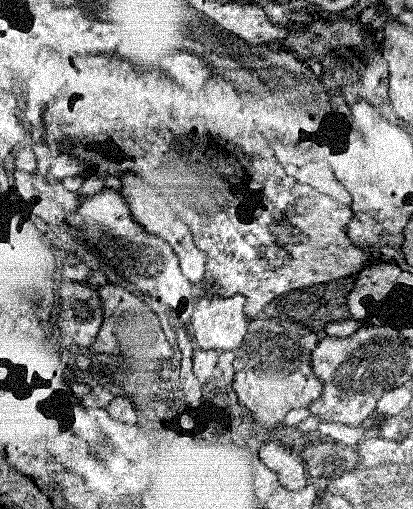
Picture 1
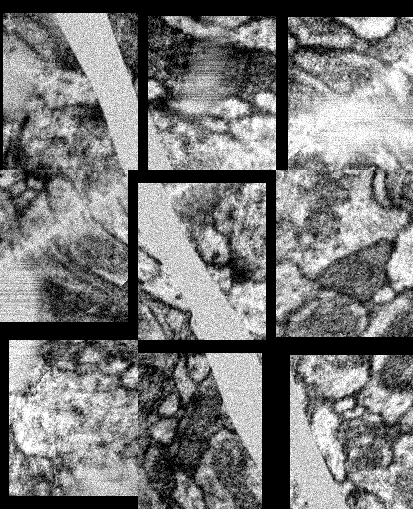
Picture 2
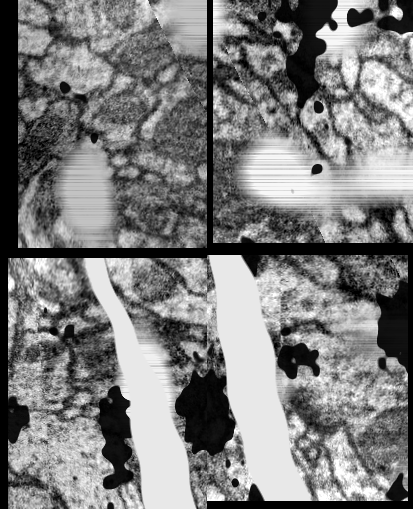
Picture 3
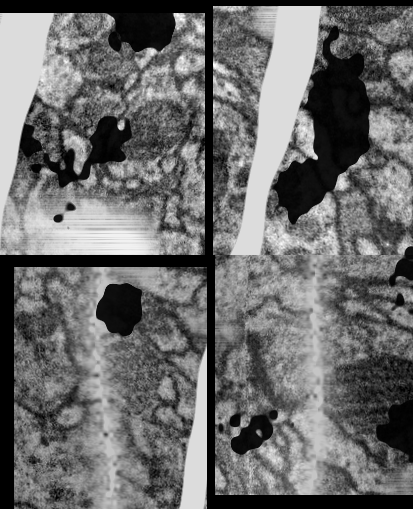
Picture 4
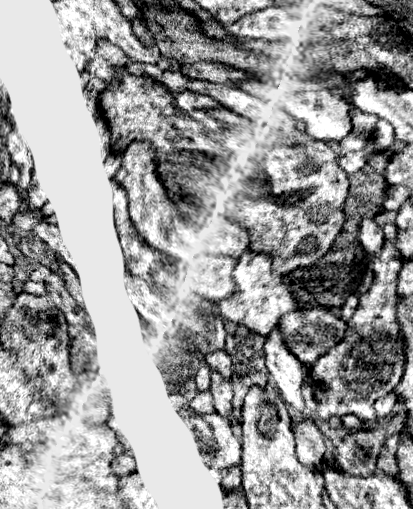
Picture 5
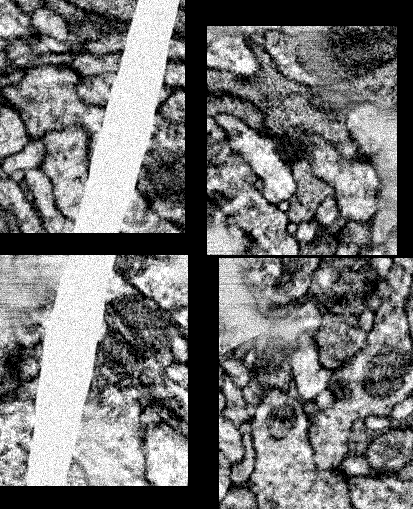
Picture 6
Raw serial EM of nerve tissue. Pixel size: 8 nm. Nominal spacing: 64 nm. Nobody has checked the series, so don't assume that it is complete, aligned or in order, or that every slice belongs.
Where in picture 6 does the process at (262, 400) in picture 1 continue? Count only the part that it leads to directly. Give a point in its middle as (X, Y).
(338, 342)

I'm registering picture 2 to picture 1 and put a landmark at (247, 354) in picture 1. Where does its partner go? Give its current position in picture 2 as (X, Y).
(297, 324)

